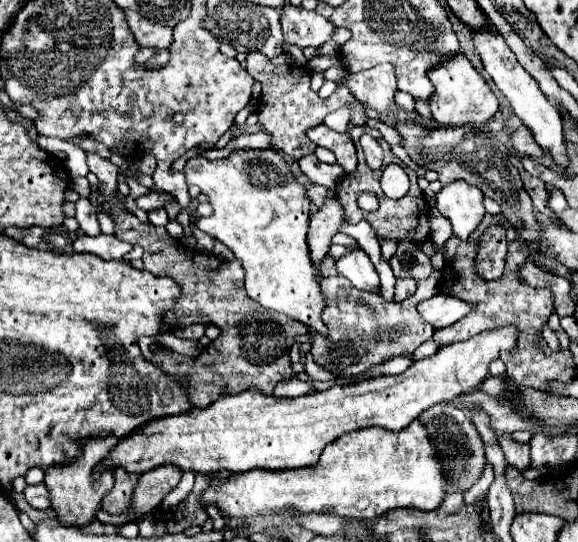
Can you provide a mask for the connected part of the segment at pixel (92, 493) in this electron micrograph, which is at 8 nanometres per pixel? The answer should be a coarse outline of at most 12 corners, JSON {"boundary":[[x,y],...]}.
{"boundary":[[117,436],[81,440],[73,464],[47,468],[51,508],[63,526],[89,526],[113,472],[93,468]]}

